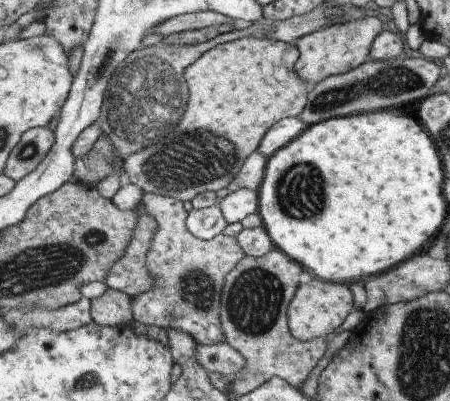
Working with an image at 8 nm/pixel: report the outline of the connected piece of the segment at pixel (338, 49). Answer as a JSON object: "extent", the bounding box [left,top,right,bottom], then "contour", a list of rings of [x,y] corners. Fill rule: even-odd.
{"extent":[296,17,382,87],"contour":[[[364,17],[360,20],[348,21],[328,28],[320,28],[298,40],[301,55],[296,63],[296,74],[312,87],[327,78],[348,73],[368,60],[372,41],[382,32],[382,24],[375,17]]]}

